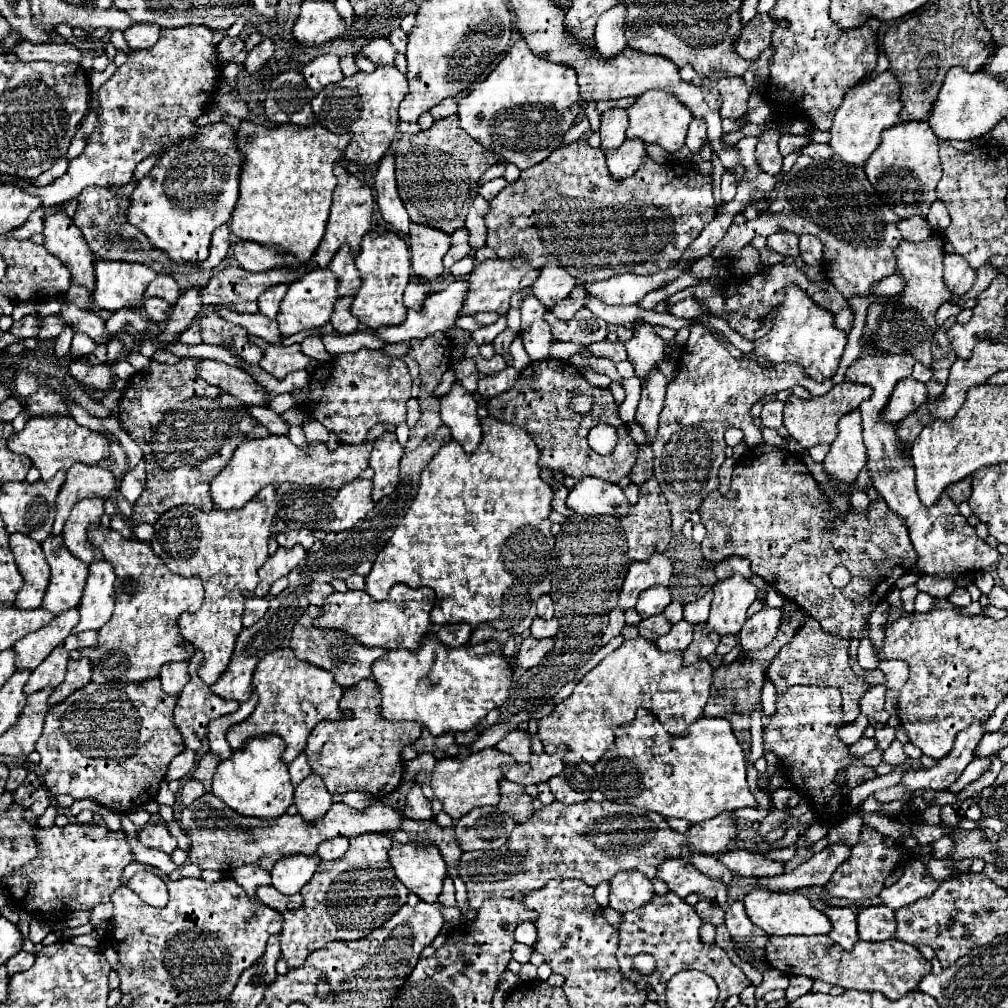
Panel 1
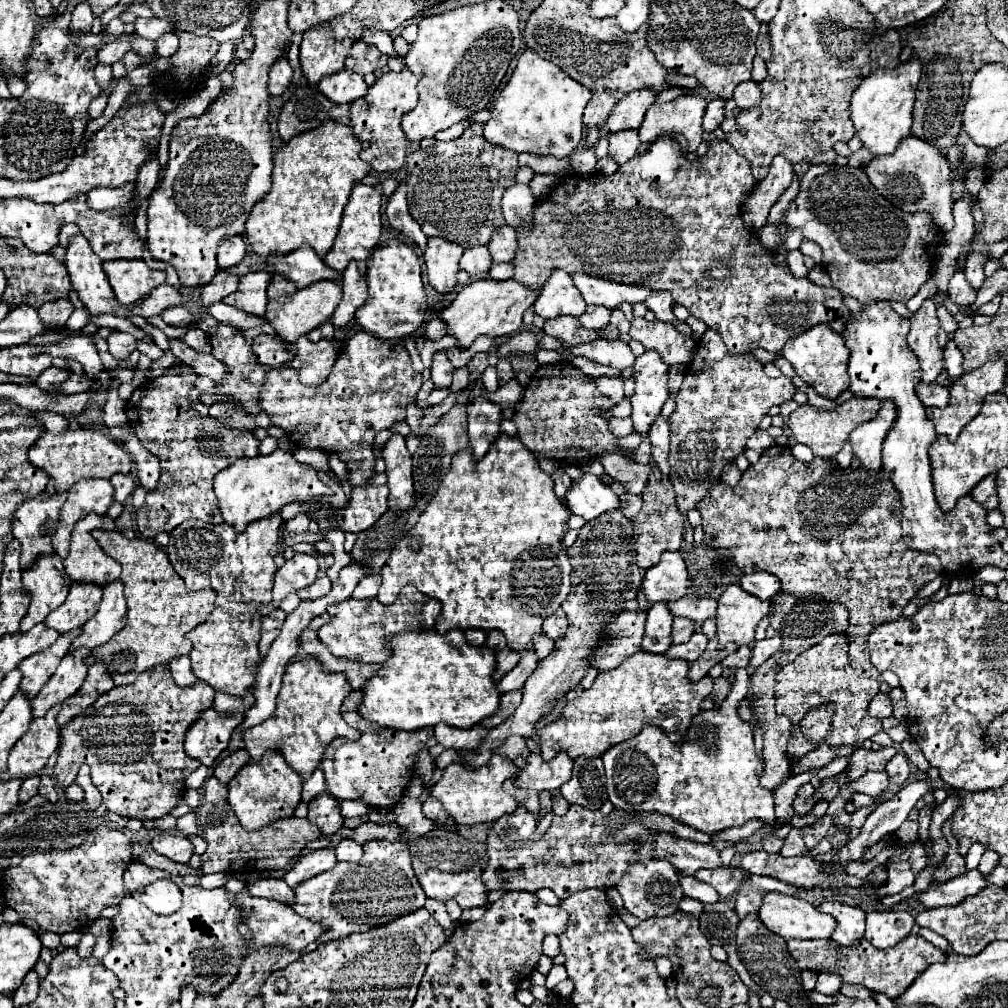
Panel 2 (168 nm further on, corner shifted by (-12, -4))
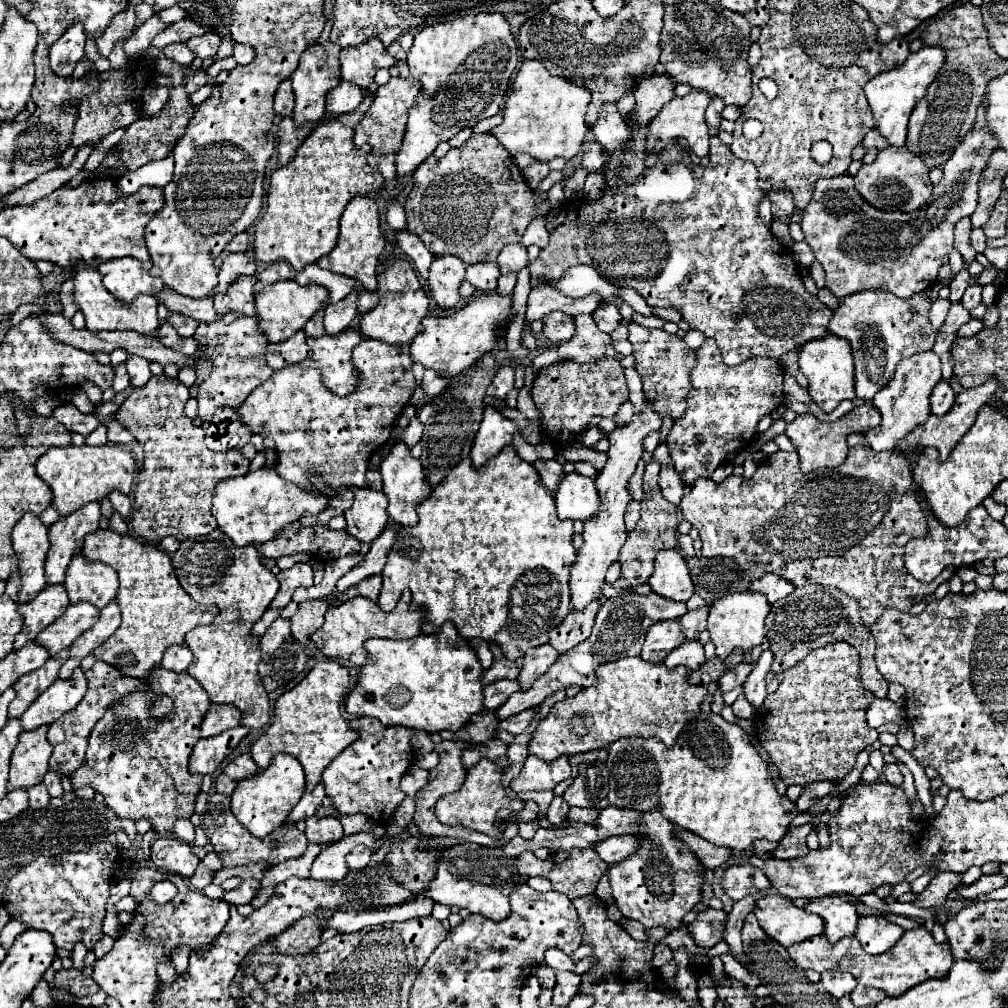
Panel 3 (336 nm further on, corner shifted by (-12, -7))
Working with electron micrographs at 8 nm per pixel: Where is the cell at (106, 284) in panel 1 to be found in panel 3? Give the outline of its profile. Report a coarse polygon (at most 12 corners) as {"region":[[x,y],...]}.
{"region":[[117,258],[97,268],[105,288],[119,300],[159,294],[161,278],[149,264]]}

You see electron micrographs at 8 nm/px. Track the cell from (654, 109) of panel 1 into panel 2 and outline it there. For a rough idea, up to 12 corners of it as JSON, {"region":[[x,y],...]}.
{"region":[[701,95],[651,105],[639,139],[683,135],[687,151],[703,141]]}

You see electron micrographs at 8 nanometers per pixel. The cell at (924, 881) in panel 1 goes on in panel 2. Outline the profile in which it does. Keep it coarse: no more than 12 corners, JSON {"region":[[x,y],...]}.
{"region":[[973,869],[917,893],[923,907],[961,903],[987,881]]}

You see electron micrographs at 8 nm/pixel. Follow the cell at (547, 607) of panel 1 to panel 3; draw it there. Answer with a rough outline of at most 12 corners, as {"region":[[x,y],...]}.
{"region":[[601,602],[569,612],[549,632],[561,654],[591,636]]}

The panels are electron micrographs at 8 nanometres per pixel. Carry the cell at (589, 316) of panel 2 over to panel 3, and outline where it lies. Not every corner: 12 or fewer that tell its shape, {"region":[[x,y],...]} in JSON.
{"region":[[599,306],[595,318],[601,332],[611,332],[623,320],[617,306]]}

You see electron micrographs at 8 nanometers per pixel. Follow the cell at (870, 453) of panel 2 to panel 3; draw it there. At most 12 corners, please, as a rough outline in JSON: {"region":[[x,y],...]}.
{"region":[[941,358],[901,360],[871,400],[881,426],[865,432],[877,452],[893,450],[931,414]]}

